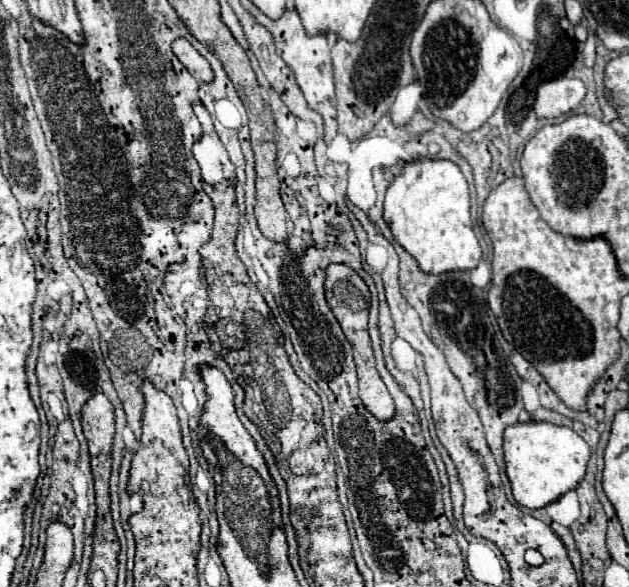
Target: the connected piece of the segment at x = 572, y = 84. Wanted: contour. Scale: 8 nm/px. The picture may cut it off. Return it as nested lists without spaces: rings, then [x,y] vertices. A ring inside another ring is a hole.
[[[557,78],[541,84],[535,98],[535,114],[539,118],[559,118],[573,112],[587,94],[587,86],[579,78]]]

